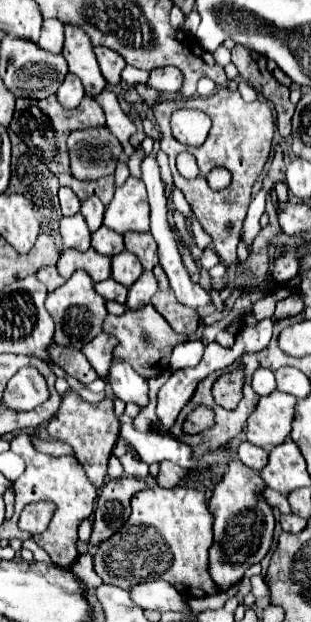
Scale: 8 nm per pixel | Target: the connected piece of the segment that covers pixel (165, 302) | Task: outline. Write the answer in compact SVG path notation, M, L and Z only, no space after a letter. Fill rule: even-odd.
M157 265L153 269L153 273L155 273L157 281L159 281L159 289L153 295L151 305L169 321L169 325L177 333L181 333L185 337L193 335L199 327L199 315L197 315L197 311L195 309L187 309L185 305L181 305L175 299L173 289L169 285L169 279L165 279L165 271L161 269L161 265Z

